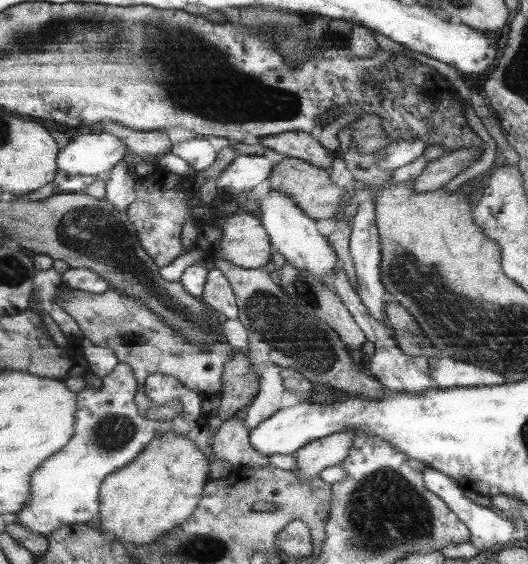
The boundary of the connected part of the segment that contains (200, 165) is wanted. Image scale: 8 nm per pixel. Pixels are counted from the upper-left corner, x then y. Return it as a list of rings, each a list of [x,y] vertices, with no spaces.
[[[199,136],[193,140],[186,140],[186,142],[180,142],[174,144],[171,148],[171,153],[180,156],[182,160],[190,165],[194,171],[199,172],[206,170],[216,162],[216,152],[213,146]]]

